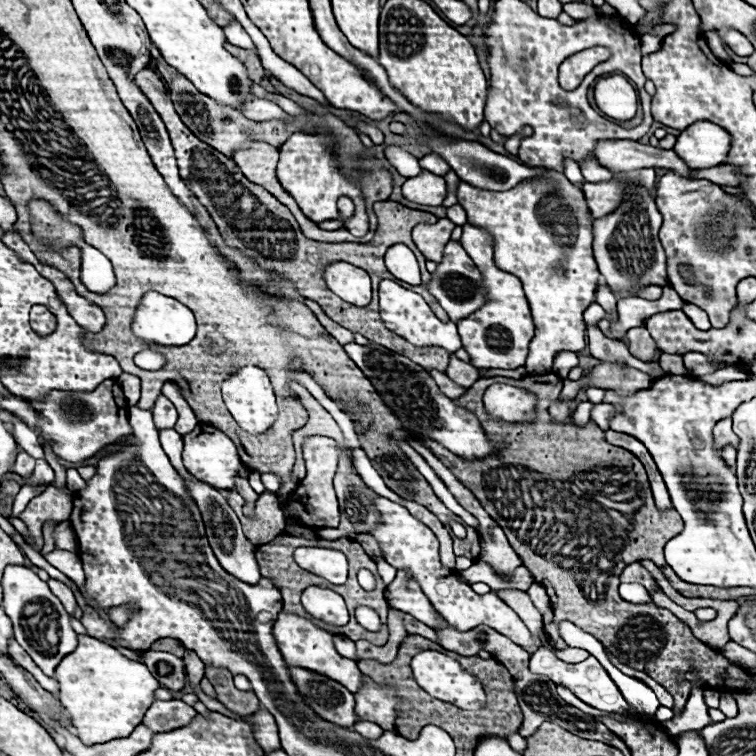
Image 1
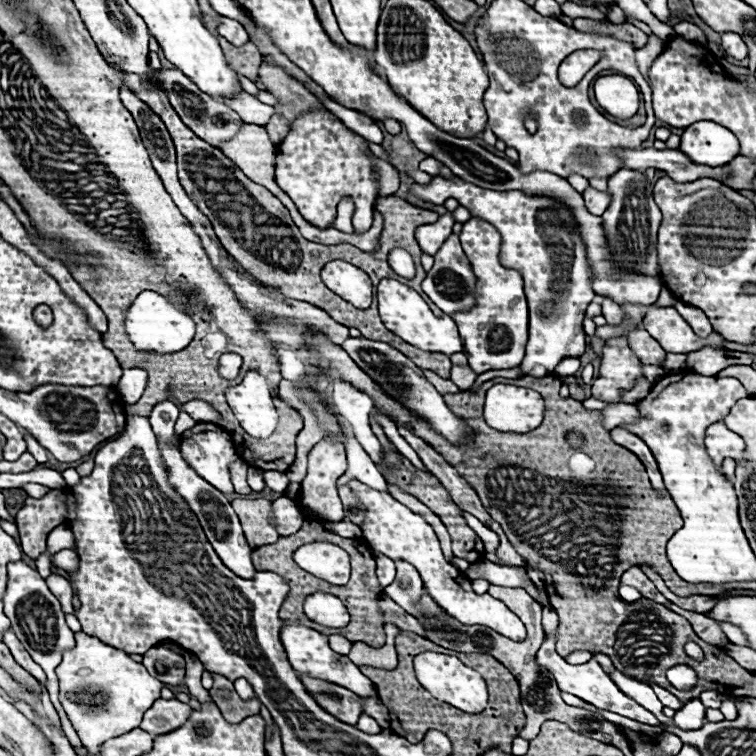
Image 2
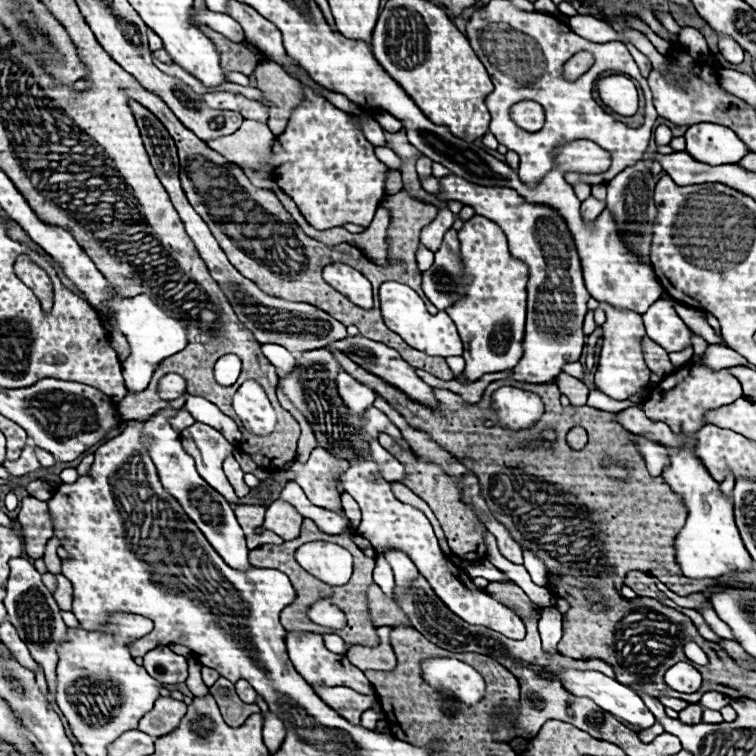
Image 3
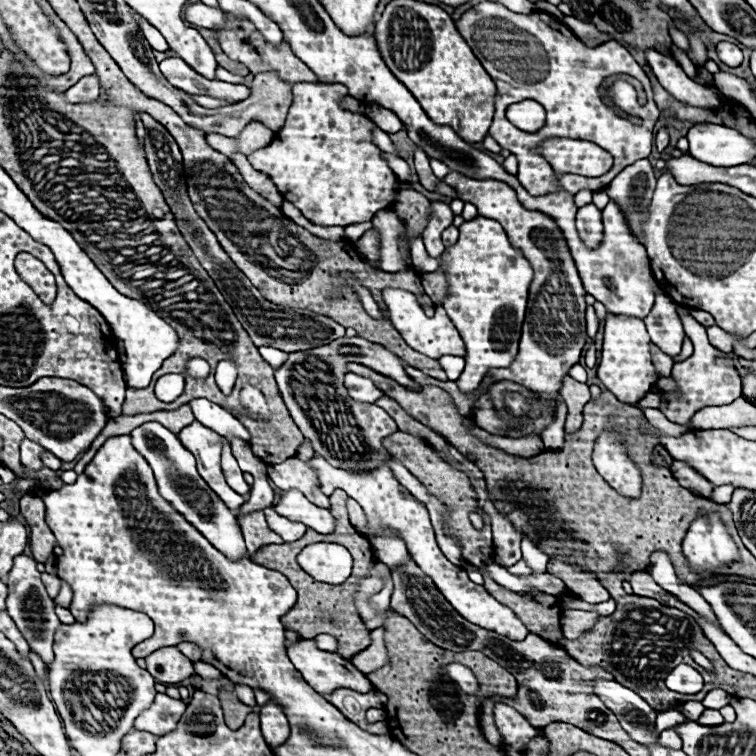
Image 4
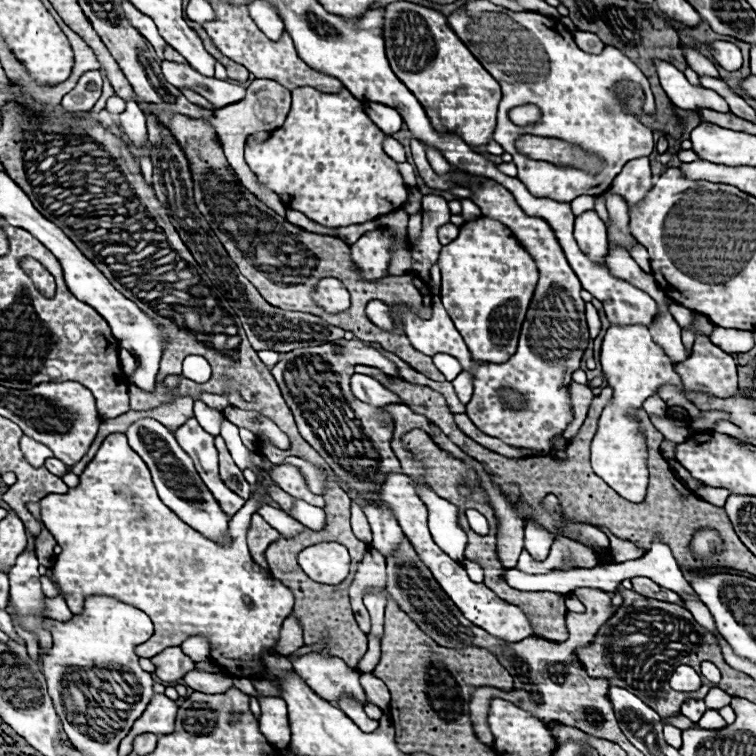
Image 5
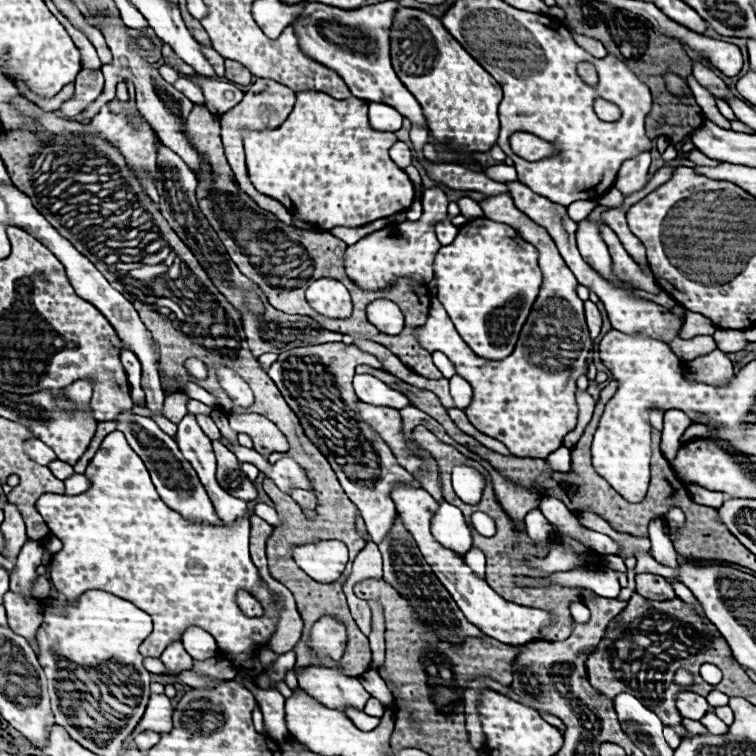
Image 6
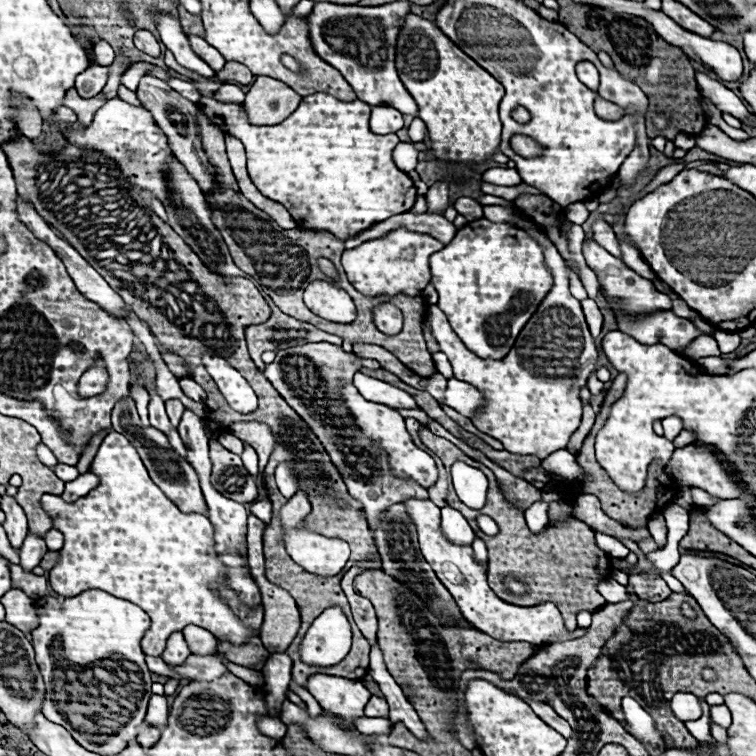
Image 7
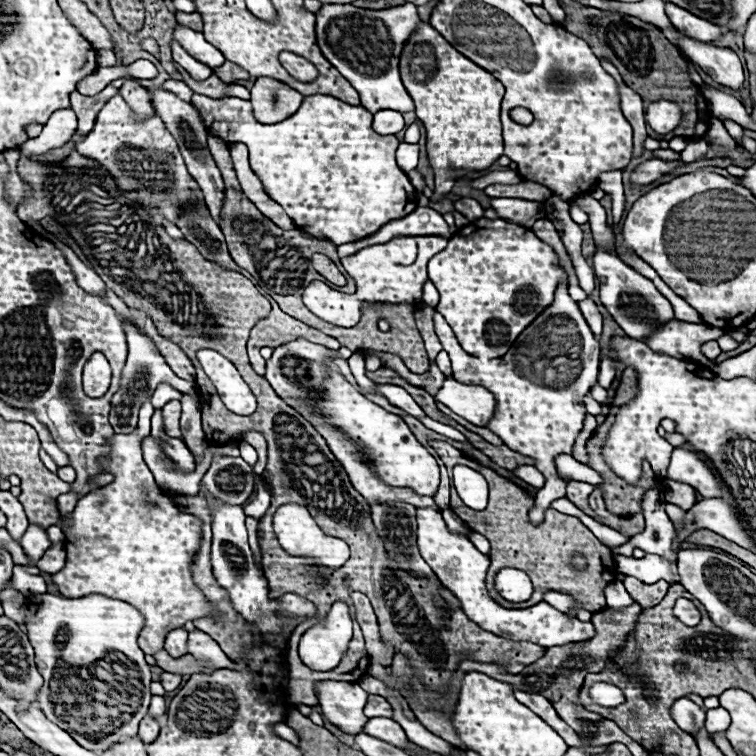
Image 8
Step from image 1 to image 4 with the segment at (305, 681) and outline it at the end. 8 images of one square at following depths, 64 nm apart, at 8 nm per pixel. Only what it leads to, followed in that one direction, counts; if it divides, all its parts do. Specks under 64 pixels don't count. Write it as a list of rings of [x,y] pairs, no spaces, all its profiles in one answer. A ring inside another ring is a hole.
[[[338,688],[332,692],[330,702],[346,716],[350,718],[354,724],[362,726],[362,730],[372,734],[384,734],[388,731],[385,721],[368,724],[366,722],[366,710],[368,708],[384,708],[386,706],[386,696],[380,694],[376,688],[372,688],[366,694],[358,694],[354,690],[346,690],[346,688]]]

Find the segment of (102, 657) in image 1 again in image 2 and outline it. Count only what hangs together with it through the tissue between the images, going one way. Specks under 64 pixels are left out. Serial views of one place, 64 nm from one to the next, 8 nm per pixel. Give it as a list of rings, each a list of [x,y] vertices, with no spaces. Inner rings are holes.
[[[76,632],[74,638],[76,646],[64,650],[62,662],[56,668],[60,680],[60,704],[88,752],[98,754],[102,742],[140,726],[142,714],[160,698],[164,684],[152,678],[146,668],[134,662],[124,650],[104,644],[84,632]]]

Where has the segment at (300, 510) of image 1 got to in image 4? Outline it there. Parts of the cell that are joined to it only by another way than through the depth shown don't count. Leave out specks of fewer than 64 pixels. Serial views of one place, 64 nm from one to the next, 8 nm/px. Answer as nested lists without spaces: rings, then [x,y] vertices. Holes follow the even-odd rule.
[[[288,458],[282,464],[268,466],[268,478],[274,484],[288,484],[290,488],[300,490],[316,506],[328,506],[328,498],[318,490],[316,472],[298,458]]]

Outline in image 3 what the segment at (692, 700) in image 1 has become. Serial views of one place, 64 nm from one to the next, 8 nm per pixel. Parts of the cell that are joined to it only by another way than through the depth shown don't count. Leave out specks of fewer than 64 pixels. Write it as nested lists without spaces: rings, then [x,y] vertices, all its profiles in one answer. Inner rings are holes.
[[[690,704],[680,712],[680,722],[684,724],[700,724],[702,718],[702,706],[700,704]]]

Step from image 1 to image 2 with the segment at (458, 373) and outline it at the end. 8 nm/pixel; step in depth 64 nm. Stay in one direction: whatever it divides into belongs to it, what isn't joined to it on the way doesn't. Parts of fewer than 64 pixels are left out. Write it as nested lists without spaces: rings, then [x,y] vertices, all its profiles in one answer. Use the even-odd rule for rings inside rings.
[[[454,366],[454,368],[452,368],[452,382],[454,382],[458,388],[466,390],[466,388],[470,388],[470,386],[474,384],[474,380],[476,380],[476,374],[474,374],[468,366],[462,366],[462,368]]]

